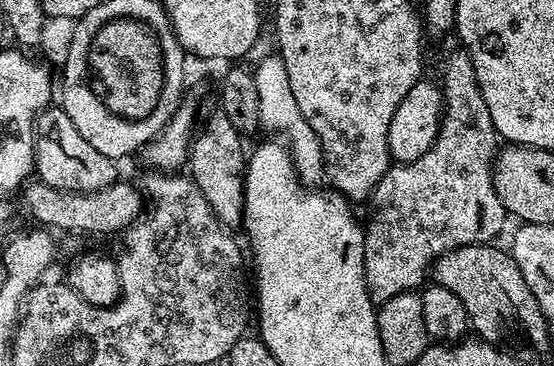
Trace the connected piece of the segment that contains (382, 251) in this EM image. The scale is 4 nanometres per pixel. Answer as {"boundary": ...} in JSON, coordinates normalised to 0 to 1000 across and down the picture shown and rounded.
{"boundary":[[[821,134],[810,142],[801,169],[801,205],[791,213],[791,232],[801,251],[801,295],[794,358],[776,415],[745,443],[702,451],[668,538],[671,577],[664,585],[657,645],[657,779],[679,831],[735,792],[756,795],[789,705],[819,678],[886,664],[910,617],[913,577],[888,500],[888,445],[899,418],[892,328],[884,328],[884,295],[877,295],[877,273],[870,273],[870,240],[863,240],[852,158],[843,134]]]}

